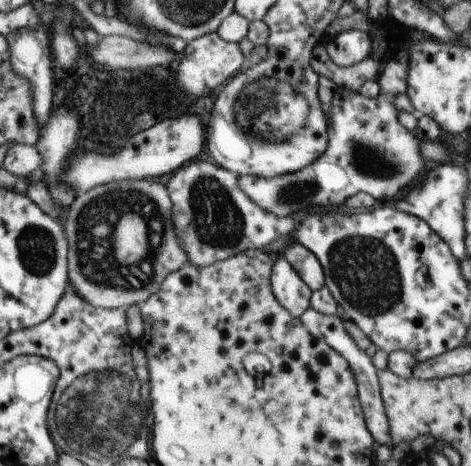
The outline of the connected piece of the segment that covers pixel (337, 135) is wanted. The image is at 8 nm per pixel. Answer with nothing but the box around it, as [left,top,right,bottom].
[312,41,435,206]

